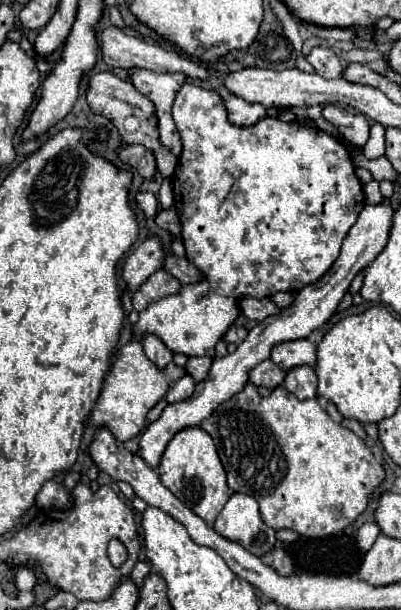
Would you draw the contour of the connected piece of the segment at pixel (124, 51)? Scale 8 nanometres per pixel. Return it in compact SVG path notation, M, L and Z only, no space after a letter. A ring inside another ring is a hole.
M113 25L111 27L105 27L101 31L99 39L101 39L101 55L103 55L103 61L109 67L121 67L121 69L141 67L141 69L149 69L149 71L169 71L169 73L183 71L185 75L199 77L199 79L205 79L209 75L207 67L203 67L201 63L195 63L195 61L179 55L177 51L167 51L167 49L159 47L157 43L149 43L149 41L143 41L143 39L137 39L137 37L131 37L131 35L125 35L121 29L117 29Z

